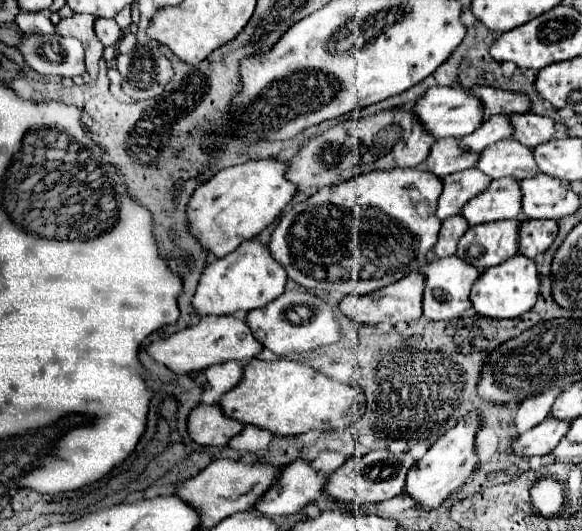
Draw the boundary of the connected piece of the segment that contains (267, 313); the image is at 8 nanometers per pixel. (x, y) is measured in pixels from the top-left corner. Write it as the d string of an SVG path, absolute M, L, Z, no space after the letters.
M285 291L275 301L267 303L265 307L253 309L247 315L247 325L253 331L253 337L269 351L273 351L277 357L285 357L289 353L305 353L315 351L319 347L331 345L339 341L339 325L335 321L335 315L331 307L311 295L311 293L295 293Z

